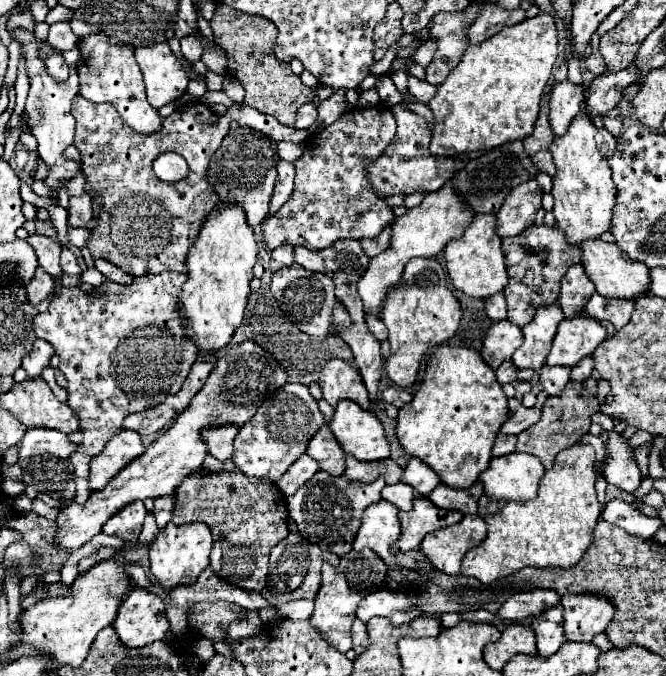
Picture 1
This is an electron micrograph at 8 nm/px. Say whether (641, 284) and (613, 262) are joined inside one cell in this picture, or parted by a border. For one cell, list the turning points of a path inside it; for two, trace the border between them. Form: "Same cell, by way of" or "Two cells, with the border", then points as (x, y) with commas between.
Same cell, by way of (624, 278)

